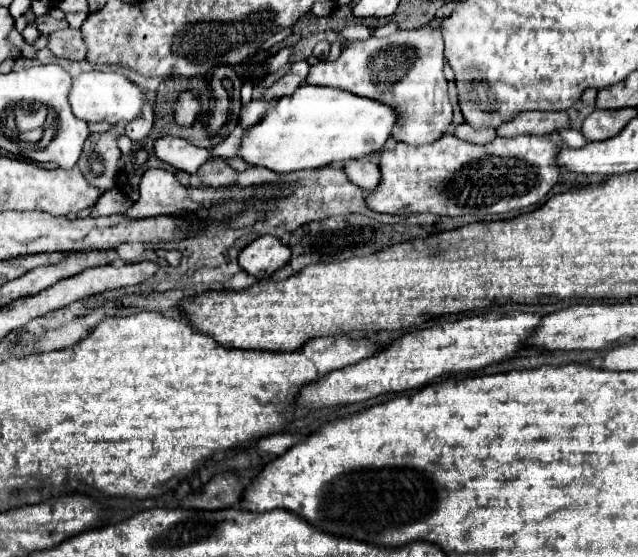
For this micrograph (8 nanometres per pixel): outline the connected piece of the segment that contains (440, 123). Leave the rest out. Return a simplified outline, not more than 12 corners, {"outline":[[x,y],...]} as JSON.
{"outline":[[435,17],[345,43],[307,83],[393,103],[393,137],[441,139],[453,123]]}

